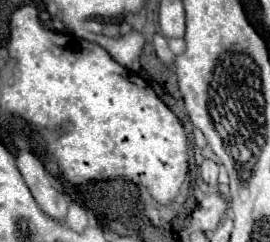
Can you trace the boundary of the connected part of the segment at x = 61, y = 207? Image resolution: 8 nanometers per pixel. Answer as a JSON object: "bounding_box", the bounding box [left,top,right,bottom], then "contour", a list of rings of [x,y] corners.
{"bounding_box":[16,152,68,222],"contour":[[[20,152],[16,158],[18,170],[28,184],[32,196],[36,198],[40,210],[50,216],[52,220],[66,222],[66,212],[68,212],[68,198],[58,192],[52,184],[52,178],[46,174],[42,162],[32,156],[30,152]]]}

